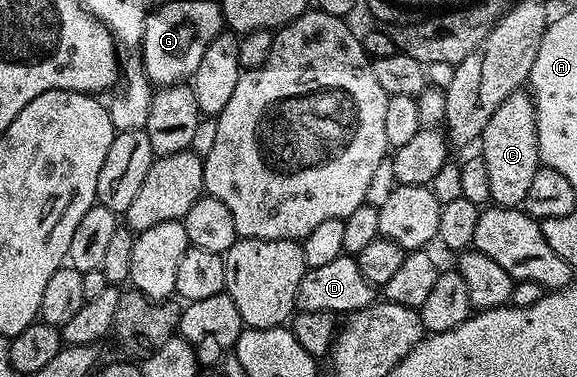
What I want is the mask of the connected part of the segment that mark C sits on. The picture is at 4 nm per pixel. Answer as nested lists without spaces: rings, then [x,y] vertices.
[[[530,92],[509,95],[509,99],[493,111],[493,119],[485,123],[482,145],[481,155],[485,159],[485,168],[489,170],[491,201],[497,205],[522,206],[525,195],[529,195],[529,186],[533,184],[533,175],[537,175],[541,167],[537,115]]]

